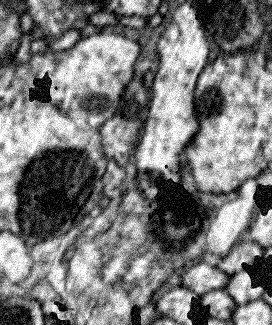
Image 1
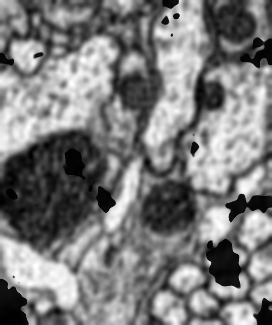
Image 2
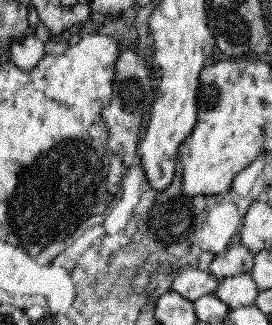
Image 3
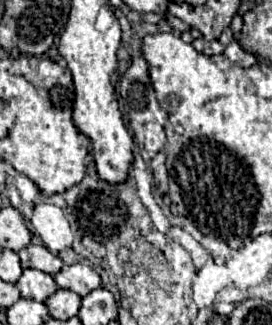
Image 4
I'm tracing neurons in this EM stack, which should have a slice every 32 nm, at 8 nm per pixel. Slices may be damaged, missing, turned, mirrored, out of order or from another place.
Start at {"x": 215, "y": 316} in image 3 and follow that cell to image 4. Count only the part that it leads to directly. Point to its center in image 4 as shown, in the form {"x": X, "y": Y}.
{"x": 64, "y": 305}

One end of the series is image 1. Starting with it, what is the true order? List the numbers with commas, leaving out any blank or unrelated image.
1, 4, 3, 2

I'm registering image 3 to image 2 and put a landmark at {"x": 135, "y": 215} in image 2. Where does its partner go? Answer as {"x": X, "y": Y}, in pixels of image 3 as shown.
{"x": 137, "y": 221}

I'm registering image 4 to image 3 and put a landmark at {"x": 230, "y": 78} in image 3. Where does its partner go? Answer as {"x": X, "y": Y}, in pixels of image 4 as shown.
{"x": 38, "y": 77}

